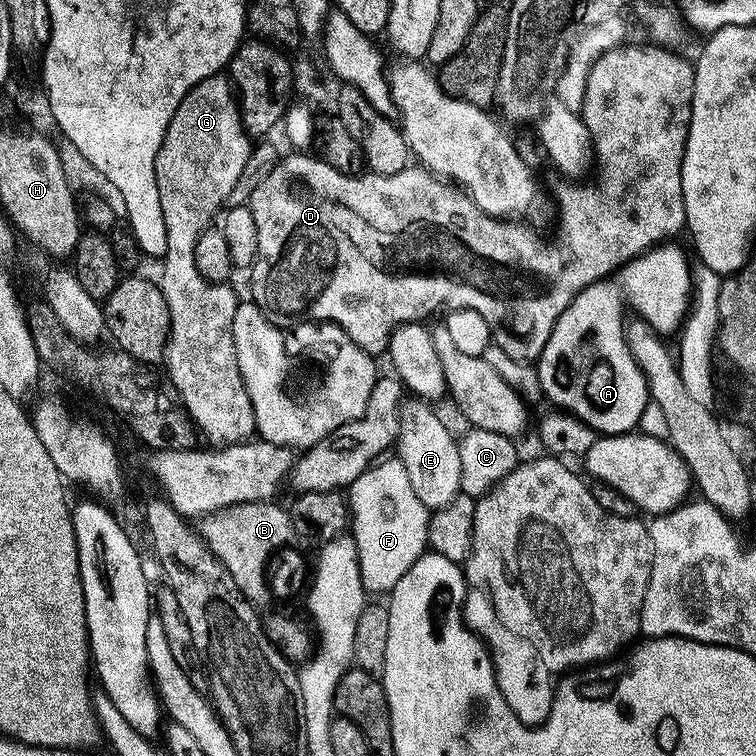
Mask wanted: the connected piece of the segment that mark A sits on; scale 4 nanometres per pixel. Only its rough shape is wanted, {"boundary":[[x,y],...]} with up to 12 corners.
{"boundary":[[675,243],[583,288],[542,350],[543,399],[597,434],[648,410],[624,300],[658,334],[693,299]]}

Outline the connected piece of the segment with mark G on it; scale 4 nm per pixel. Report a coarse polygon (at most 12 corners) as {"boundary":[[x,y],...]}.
{"boundary":[[227,75],[182,98],[154,166],[166,218],[162,364],[212,446],[256,419],[238,297],[196,243],[253,141]]}

